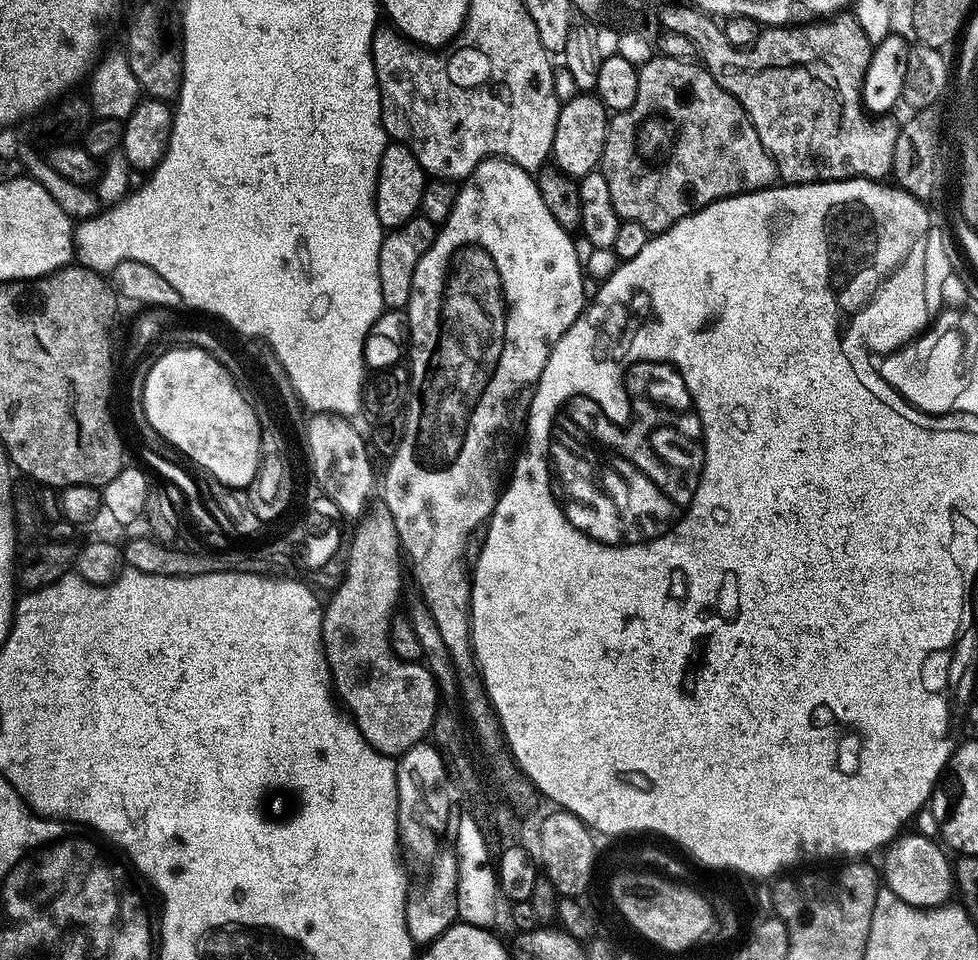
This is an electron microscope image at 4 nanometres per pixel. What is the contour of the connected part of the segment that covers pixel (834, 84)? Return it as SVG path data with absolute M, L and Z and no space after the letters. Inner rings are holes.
M672 2L658 14L658 21L668 32L676 36L688 36L696 47L699 63L712 75L714 82L722 86L746 110L762 146L776 163L777 177L786 184L819 184L821 180L854 180L864 172L864 144L868 144L868 128L874 126L872 136L872 172L870 180L883 181L892 172L896 143L901 125L895 124L891 115L873 118L866 111L862 93L866 66L870 66L873 45L866 38L866 30L856 21L855 15L837 14L819 22L799 26L768 26L749 48L737 50L726 42L723 27L713 17L692 7L691 3ZM876 126L882 126L882 134L876 134Z

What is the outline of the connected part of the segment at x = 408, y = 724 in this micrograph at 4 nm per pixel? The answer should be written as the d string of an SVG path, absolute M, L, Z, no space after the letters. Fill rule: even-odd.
M387 509L378 510L376 514L369 513L358 524L361 525L352 536L344 577L341 578L336 593L323 605L324 621L320 642L328 663L330 683L352 723L366 738L366 742L374 746L374 750L393 758L399 758L406 750L421 743L431 733L438 711L438 705L436 705L438 693L436 680L430 674L428 667L414 660L403 660L398 654L394 654L388 637L392 617L397 611L396 599L400 596L402 549L398 530L394 526L394 518Z

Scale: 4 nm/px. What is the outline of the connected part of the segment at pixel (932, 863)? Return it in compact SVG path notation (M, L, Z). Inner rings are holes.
M917 834L908 835L901 835L887 845L883 853L883 883L894 894L898 894L902 902L915 908L938 908L949 903L954 896L954 877L950 860L944 857L945 849L935 839Z

